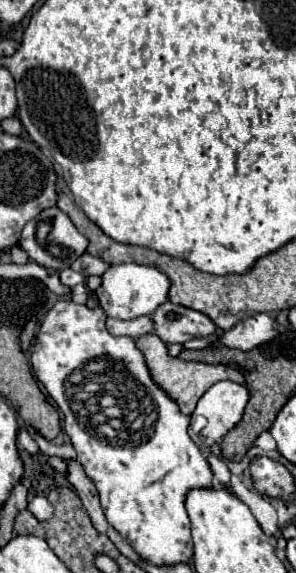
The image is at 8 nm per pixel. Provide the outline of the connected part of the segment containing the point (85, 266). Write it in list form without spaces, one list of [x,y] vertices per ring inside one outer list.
[[[85,253],[85,255],[81,255],[81,257],[71,265],[71,269],[83,273],[85,277],[89,277],[89,275],[103,275],[103,273],[109,269],[109,263],[105,263],[101,257],[93,257],[93,255]]]

